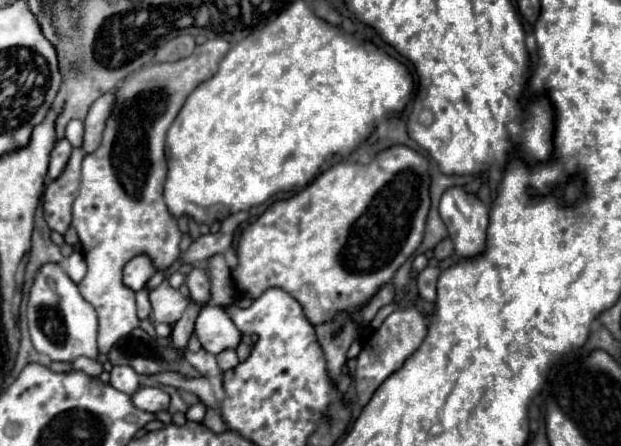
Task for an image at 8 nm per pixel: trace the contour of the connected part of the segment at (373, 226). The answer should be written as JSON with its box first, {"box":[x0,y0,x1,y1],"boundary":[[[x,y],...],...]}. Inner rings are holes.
{"box":[231,147,431,325],"boundary":[[[391,147],[383,153],[379,153],[369,165],[357,165],[357,163],[337,163],[333,165],[331,169],[327,169],[325,173],[321,173],[313,183],[309,183],[305,189],[301,189],[299,193],[287,197],[287,199],[281,199],[281,201],[275,201],[255,223],[251,223],[249,227],[245,227],[241,231],[241,237],[239,237],[239,243],[237,243],[237,265],[235,269],[231,271],[233,275],[233,281],[235,281],[235,287],[249,299],[257,299],[263,291],[267,291],[269,287],[281,287],[283,291],[287,291],[291,297],[295,297],[303,311],[305,311],[305,317],[309,319],[311,325],[321,325],[321,323],[327,323],[327,321],[333,321],[337,317],[337,313],[341,311],[347,311],[349,315],[355,317],[355,311],[359,311],[363,305],[367,305],[367,301],[379,291],[381,285],[389,283],[393,273],[413,255],[413,251],[419,247],[421,239],[423,239],[423,231],[425,231],[425,219],[427,219],[427,213],[429,213],[429,205],[431,205],[431,199],[429,199],[429,175],[427,175],[427,159],[423,155],[419,155],[417,151],[409,149],[409,147]]]}

